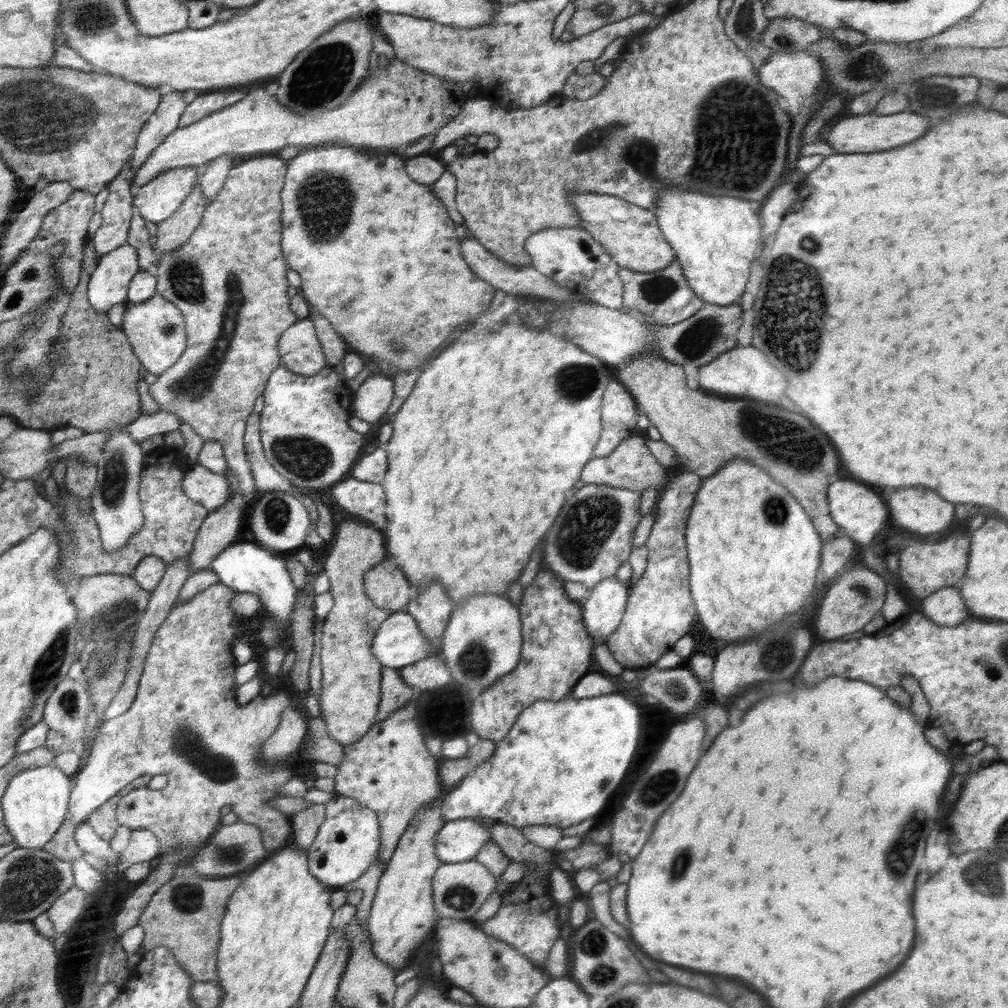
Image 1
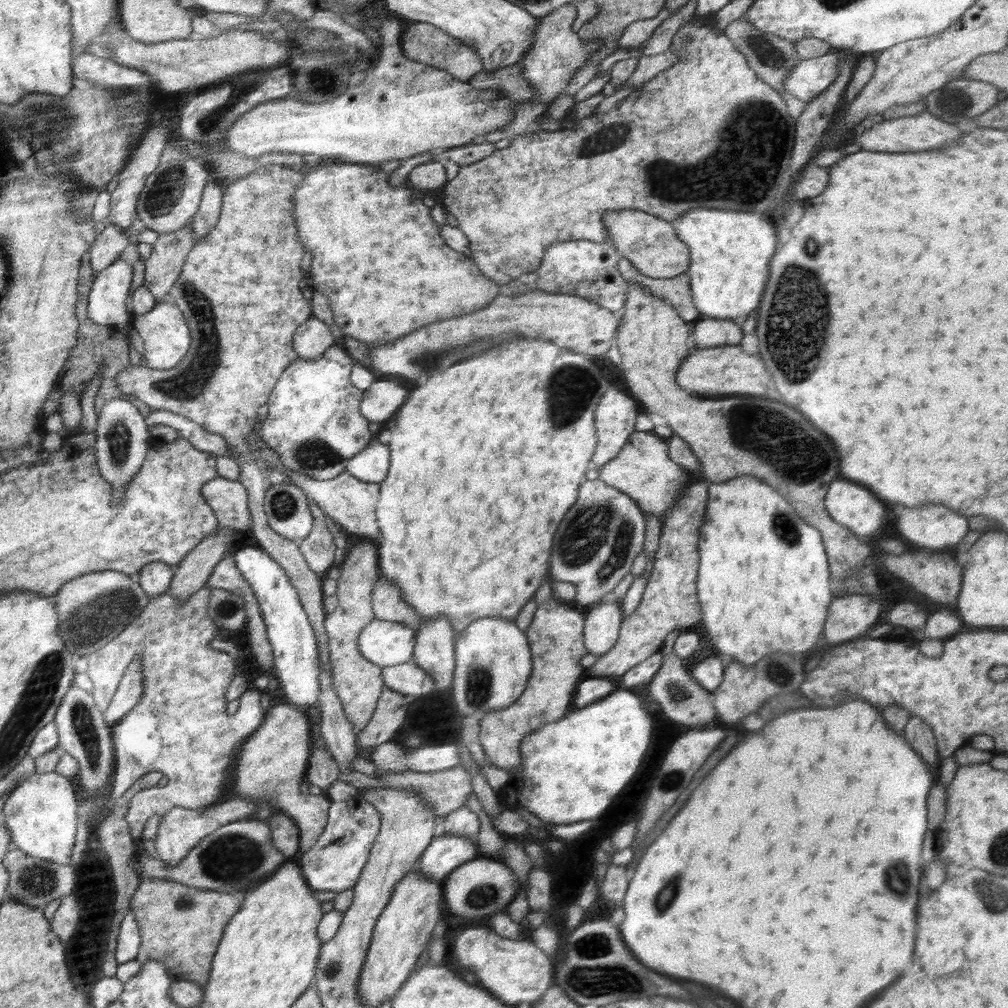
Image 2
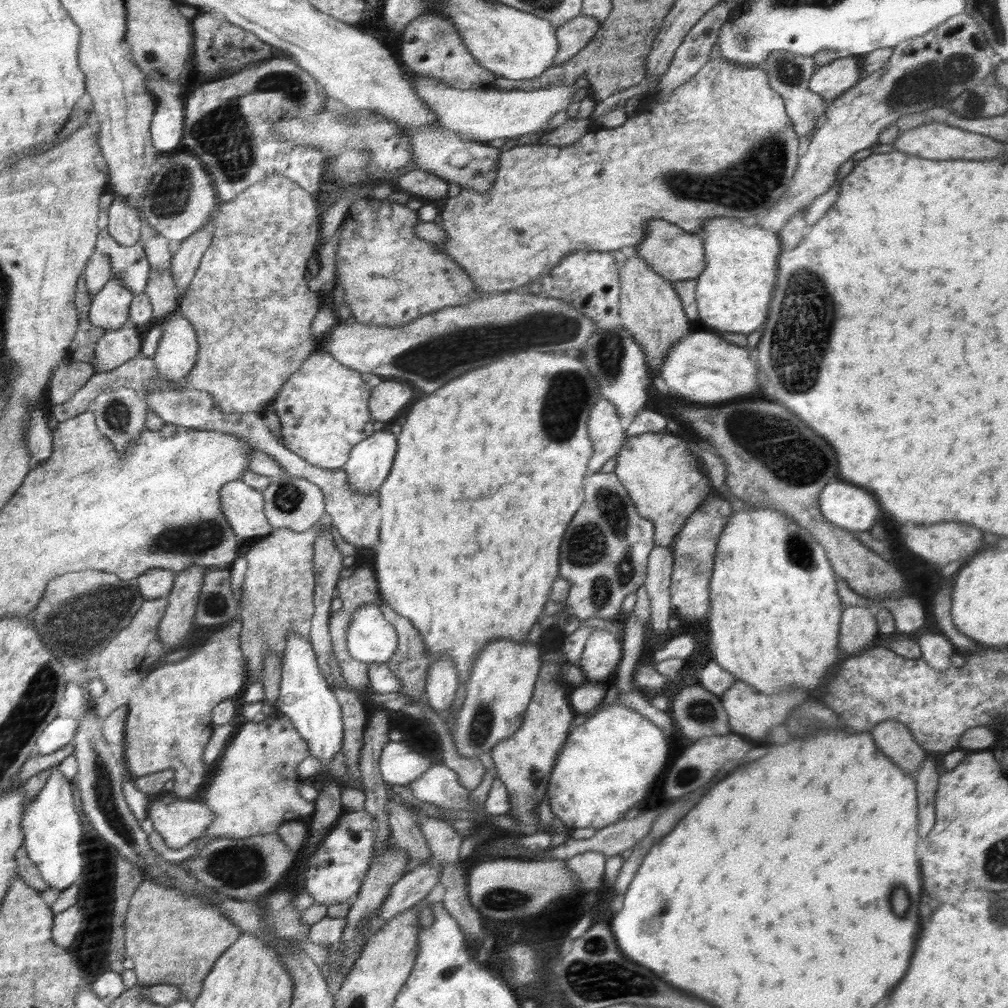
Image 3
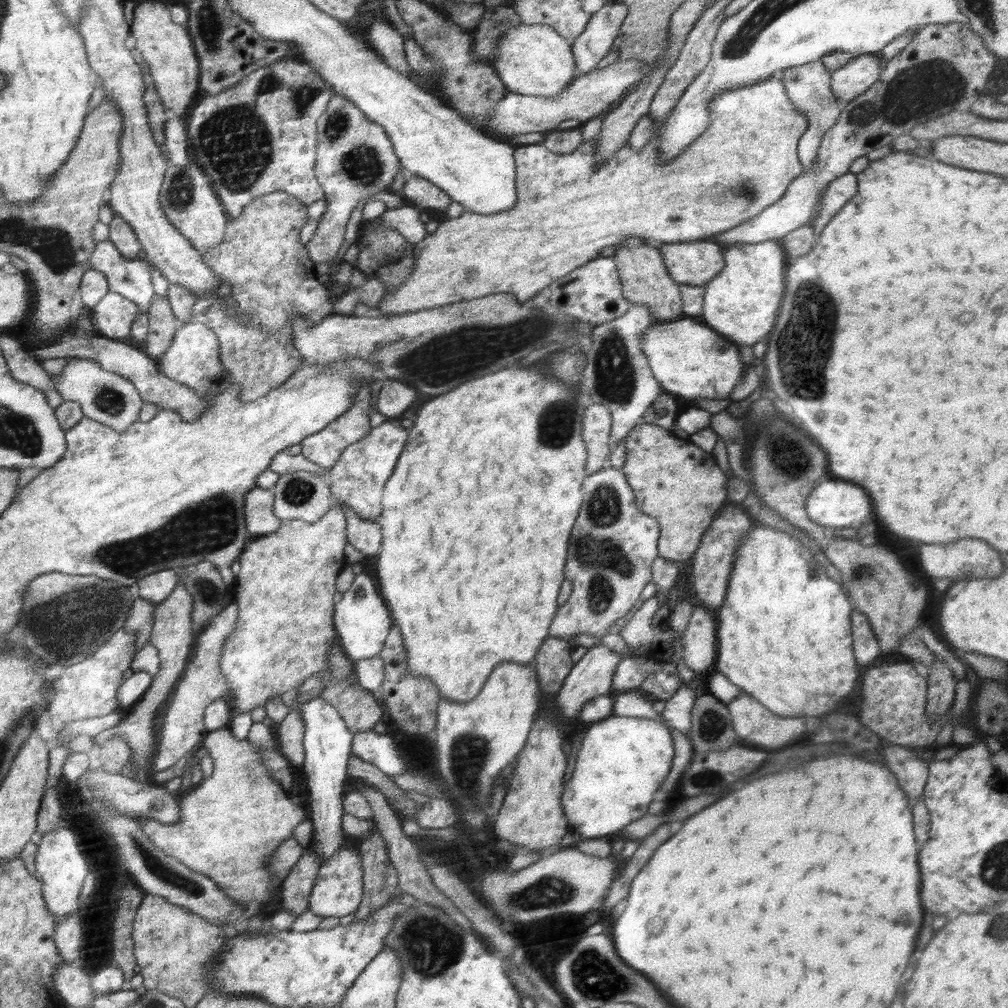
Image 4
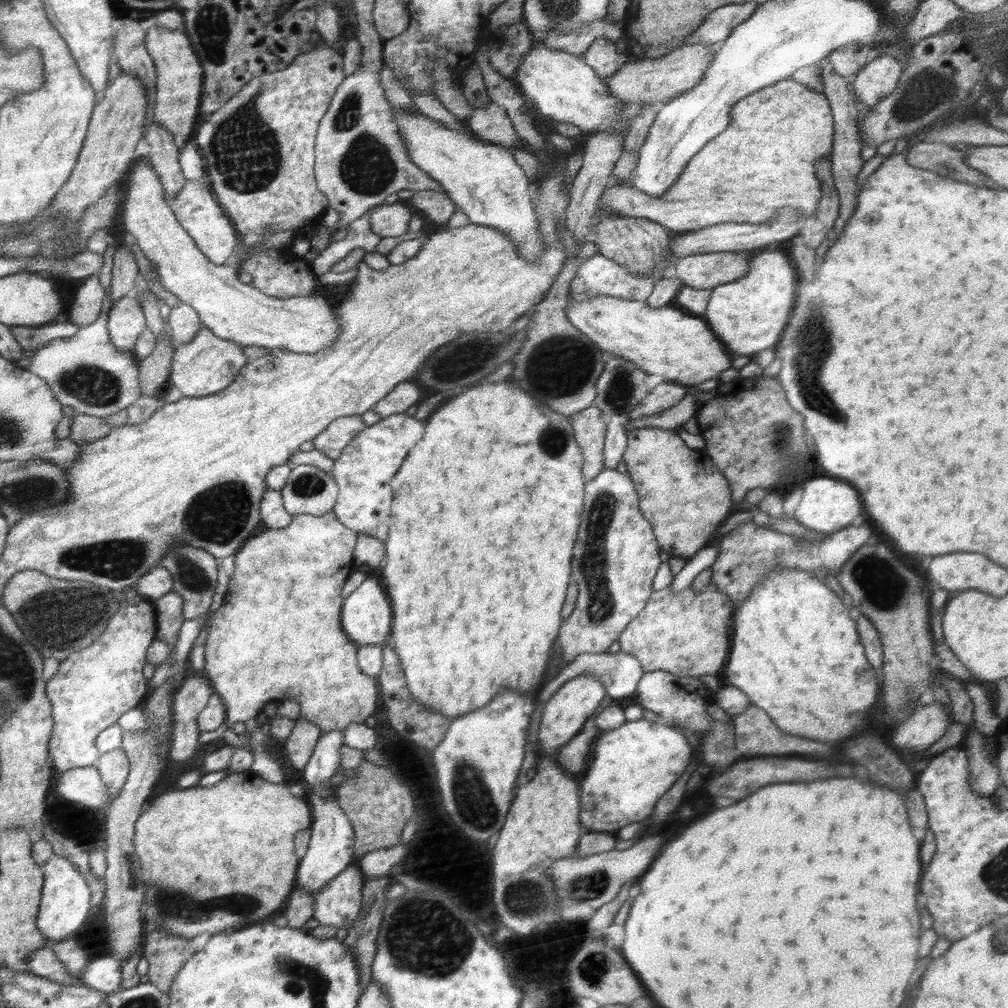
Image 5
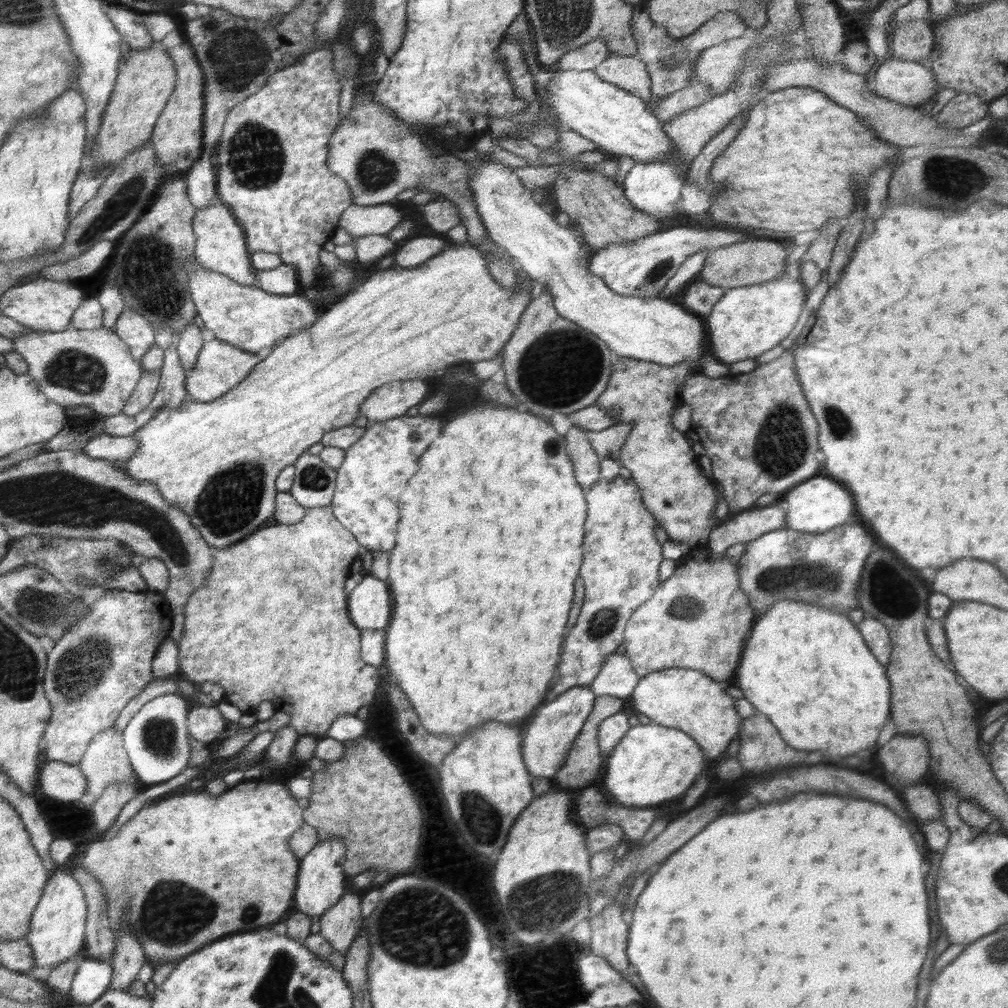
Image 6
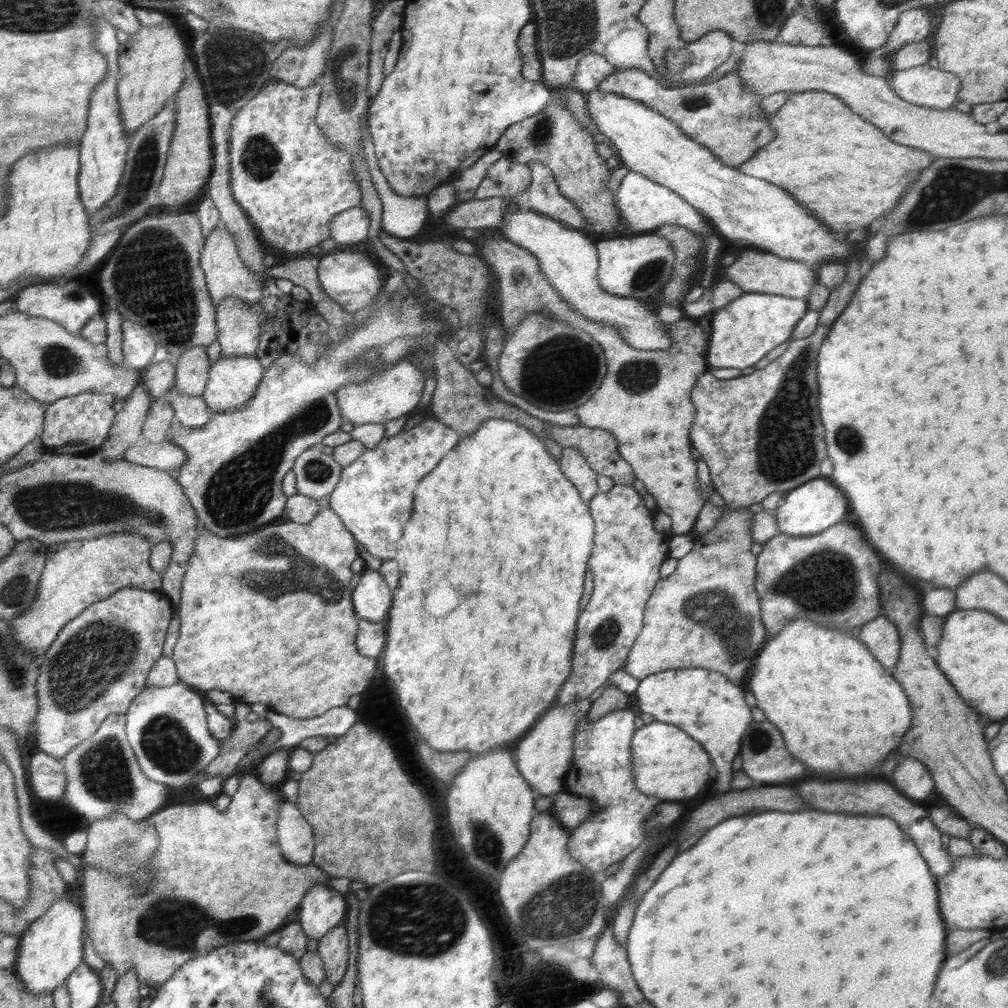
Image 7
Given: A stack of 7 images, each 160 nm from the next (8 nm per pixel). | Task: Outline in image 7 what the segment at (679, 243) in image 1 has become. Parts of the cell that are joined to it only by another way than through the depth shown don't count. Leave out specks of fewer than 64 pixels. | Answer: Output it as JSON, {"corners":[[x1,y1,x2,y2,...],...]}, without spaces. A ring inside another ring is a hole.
{"corners":[[761,292,742,293,742,296,711,314,707,355,709,366,739,369,754,366,770,350,790,340,791,332,807,310,804,299]]}

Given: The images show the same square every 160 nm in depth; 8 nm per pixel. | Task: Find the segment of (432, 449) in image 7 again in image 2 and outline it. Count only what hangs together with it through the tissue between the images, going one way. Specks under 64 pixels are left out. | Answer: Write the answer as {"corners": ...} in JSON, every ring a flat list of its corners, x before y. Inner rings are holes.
{"corners":[[374,439,347,462,345,471,358,481,380,484,386,479,389,460,389,446]]}

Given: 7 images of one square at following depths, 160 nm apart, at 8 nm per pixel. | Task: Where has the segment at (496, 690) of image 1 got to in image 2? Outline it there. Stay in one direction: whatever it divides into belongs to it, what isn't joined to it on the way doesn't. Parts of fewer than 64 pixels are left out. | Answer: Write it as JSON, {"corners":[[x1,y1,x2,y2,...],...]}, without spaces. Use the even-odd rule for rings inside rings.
{"corners":[[554,595,537,608,532,624,525,630,533,664,525,691,509,707,492,711,479,722,478,736,486,761,512,776,523,770,521,740,546,723,562,718,573,707,575,689,586,674,586,668,580,665,588,653,583,641,585,614,557,601]]}

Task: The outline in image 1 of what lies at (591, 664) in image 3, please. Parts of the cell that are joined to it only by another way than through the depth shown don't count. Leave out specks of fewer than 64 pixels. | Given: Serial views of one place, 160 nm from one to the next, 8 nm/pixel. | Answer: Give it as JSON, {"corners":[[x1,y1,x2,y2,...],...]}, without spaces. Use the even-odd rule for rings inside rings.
{"corners":[[616,576,601,580,590,590,587,599,581,604,581,609,585,629,592,638,601,636,606,640,607,636,610,636,618,628,625,614,629,591,629,583,622,583]]}

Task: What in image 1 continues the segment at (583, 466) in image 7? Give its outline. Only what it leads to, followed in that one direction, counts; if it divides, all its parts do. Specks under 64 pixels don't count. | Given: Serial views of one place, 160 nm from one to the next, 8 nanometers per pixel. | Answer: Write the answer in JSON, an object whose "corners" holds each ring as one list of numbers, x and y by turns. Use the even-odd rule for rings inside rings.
{"corners":[[612,378,612,381,610,381,605,388,602,399,602,430,599,441,594,447,593,456,596,458,608,456,608,454,615,451,618,444,620,444,623,440,626,440,628,437,645,435,646,431,640,429,640,427,636,425,639,414,640,411,635,398,628,392,628,389,622,382,615,382,614,378]]}

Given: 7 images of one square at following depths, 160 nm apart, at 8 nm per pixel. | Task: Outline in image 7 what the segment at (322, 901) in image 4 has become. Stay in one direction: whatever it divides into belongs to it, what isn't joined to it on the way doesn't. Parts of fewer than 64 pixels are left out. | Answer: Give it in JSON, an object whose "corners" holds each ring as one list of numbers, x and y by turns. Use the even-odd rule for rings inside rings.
{"corners":[[345,918,330,934,318,941,317,953,324,962,324,980,328,980,334,988,338,988,348,970,348,945]]}

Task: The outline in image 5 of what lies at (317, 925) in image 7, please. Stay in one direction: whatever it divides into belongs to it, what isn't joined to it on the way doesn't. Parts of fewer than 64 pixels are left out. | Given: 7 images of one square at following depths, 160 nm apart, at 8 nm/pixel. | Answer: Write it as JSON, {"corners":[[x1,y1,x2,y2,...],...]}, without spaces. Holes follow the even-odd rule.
{"corners":[[341,730,322,732,318,737,314,754,309,762,301,766,304,771,304,780,308,783,309,792,306,794,308,804,313,808,315,819,309,830,311,837,307,851,299,866,299,887,302,887,312,896,319,894,324,887,330,886,330,882,336,879,343,870,353,862,355,834,353,826,340,808,333,791,335,788,330,783,342,763,340,748,344,745,343,732]]}

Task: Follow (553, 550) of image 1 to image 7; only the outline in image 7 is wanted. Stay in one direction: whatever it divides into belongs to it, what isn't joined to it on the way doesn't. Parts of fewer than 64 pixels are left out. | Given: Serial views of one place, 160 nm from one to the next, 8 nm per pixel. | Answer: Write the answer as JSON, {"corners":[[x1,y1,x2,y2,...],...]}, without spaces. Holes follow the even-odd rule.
{"corners":[[615,484,610,492,600,492,588,502,589,512,595,524,595,535,588,568,594,576,594,590,588,606,578,616,576,638,573,644,571,671,562,683,558,694,560,705,578,700,588,699,599,686,615,671,622,668,628,653,643,627,643,613,646,600,660,580,660,565,668,557,668,534,660,534,653,527,651,510,646,508,644,498,630,486]]}

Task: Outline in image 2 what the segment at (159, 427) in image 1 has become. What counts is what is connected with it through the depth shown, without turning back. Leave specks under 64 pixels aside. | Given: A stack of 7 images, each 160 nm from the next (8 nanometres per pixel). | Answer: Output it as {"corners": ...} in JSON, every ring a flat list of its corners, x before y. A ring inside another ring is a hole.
{"corners":[[153,410,146,417,146,423,149,432,158,424,170,426,179,432,179,436,189,440,190,444,200,449,203,453,218,456,226,455,227,457,235,458,235,452,227,448,227,444,221,434,208,432,204,430,203,426,192,422,185,416,165,410]]}

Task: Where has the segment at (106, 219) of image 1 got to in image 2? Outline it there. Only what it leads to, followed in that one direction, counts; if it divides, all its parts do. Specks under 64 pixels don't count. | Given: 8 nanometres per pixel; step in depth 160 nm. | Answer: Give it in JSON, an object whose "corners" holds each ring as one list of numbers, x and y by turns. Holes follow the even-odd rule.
{"corners":[[106,220,104,230,97,236,94,246,88,252,95,274,100,274,101,270,112,264,128,245,128,235,123,228]]}

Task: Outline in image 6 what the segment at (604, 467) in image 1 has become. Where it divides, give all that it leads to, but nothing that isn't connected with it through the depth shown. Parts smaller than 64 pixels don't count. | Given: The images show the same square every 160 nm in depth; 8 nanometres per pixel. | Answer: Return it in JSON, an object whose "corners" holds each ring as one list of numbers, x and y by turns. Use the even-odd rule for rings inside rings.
{"corners":[[620,356,621,369,611,373,609,383,604,392,594,405,601,406,607,410,609,415,617,418,618,423,632,423,633,430,627,436,623,444,622,452,619,454,619,462,624,468,628,468,632,474,632,480,641,493,642,503,647,512,657,520,656,525,662,528,668,535,668,541,686,543,690,550,700,546,707,546,710,533,717,526,715,518,716,503,719,496,716,494,716,483,708,479,700,467,699,459,694,453,690,442,683,432,674,428,671,423,671,414,678,408,682,400,685,380,696,374,691,364,681,362,674,366,664,366,648,360,638,360]]}

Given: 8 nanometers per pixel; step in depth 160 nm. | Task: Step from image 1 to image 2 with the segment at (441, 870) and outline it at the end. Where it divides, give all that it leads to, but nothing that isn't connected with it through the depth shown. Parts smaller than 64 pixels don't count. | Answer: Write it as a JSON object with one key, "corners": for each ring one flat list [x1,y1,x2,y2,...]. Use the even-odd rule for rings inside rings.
{"corners":[[478,856,452,870,442,880,441,887,445,906,448,906,452,914,462,917,485,917,493,912,506,911,518,891,526,888,526,883,504,862]]}

